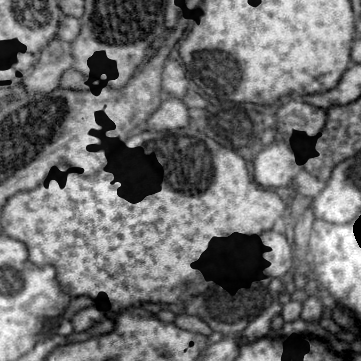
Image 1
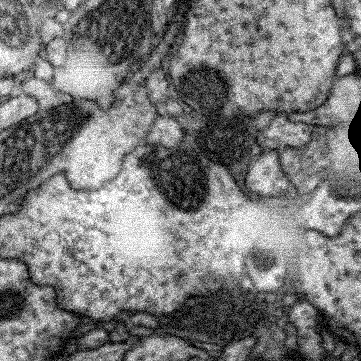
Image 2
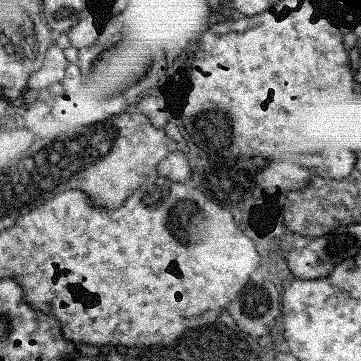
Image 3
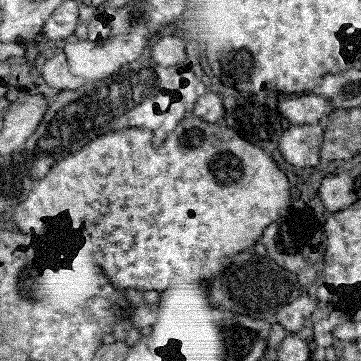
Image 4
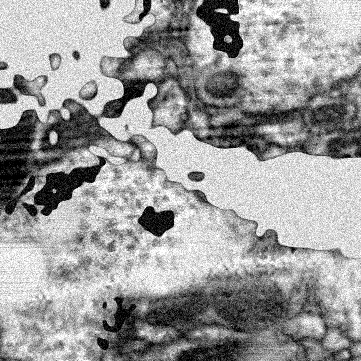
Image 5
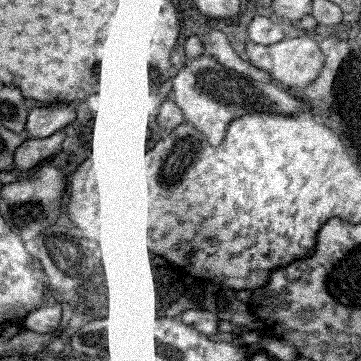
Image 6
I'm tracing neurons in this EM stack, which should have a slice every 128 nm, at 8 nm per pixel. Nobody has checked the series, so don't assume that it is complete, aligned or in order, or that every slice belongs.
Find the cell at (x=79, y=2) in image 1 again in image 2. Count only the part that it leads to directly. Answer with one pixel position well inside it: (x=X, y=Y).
(x=51, y=29)

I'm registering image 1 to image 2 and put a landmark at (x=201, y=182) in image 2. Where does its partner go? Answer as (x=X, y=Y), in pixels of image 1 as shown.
(x=210, y=161)

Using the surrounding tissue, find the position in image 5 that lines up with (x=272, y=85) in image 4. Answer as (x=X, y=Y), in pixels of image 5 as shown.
(x=256, y=111)

